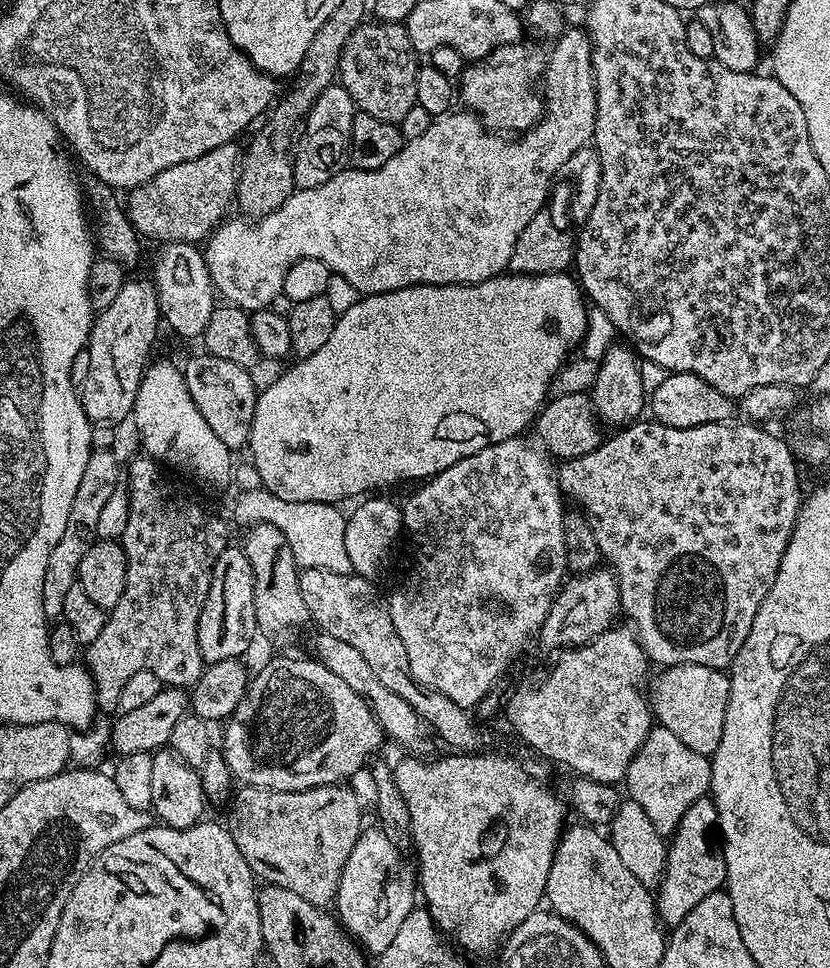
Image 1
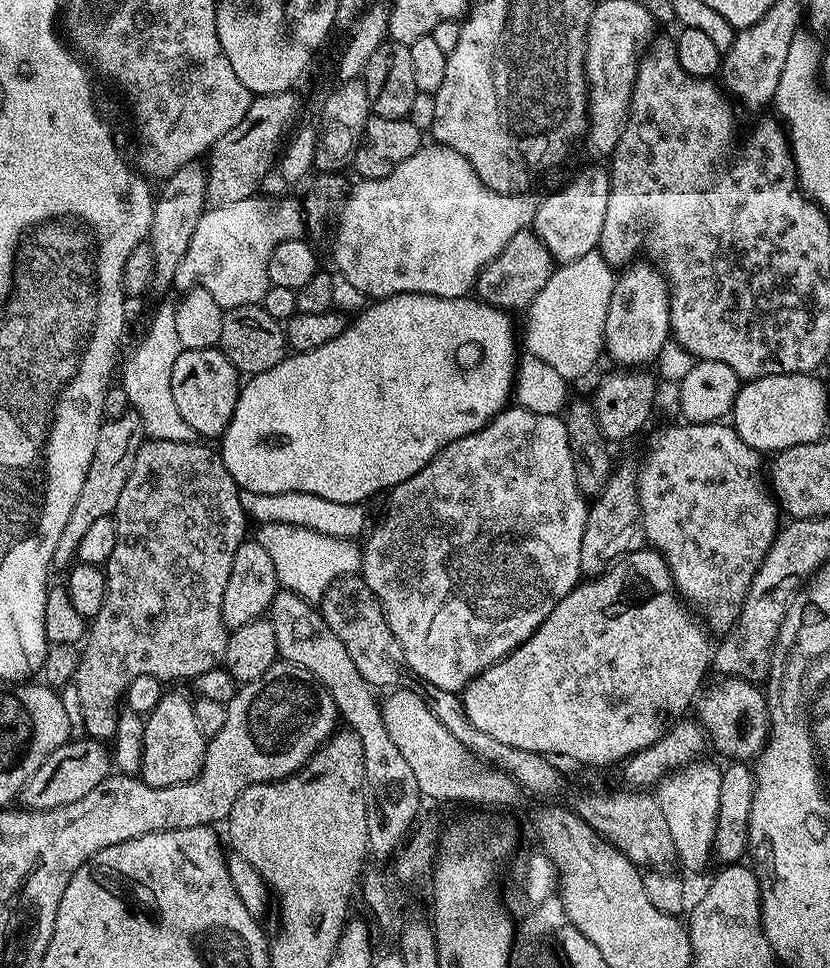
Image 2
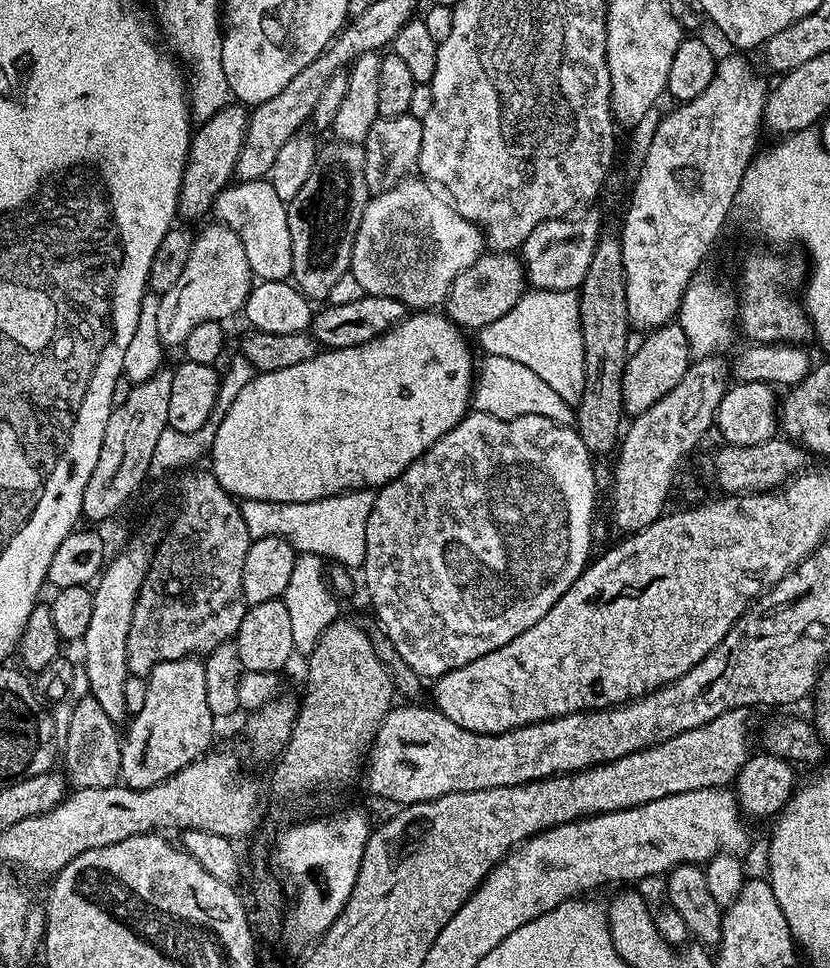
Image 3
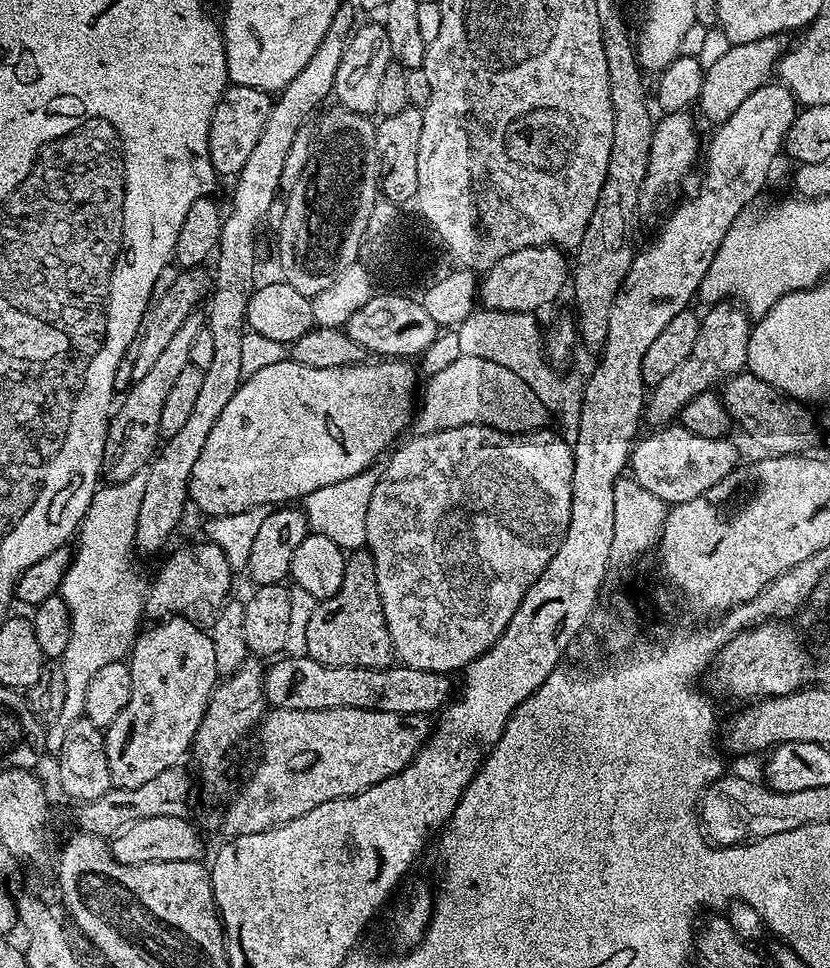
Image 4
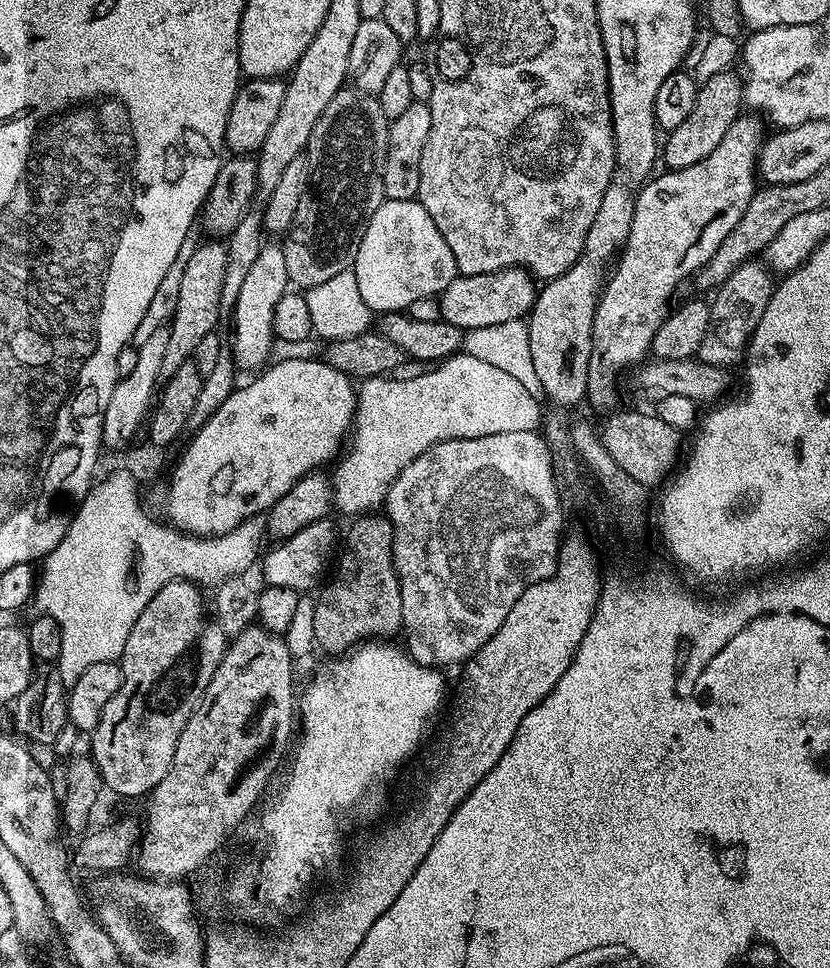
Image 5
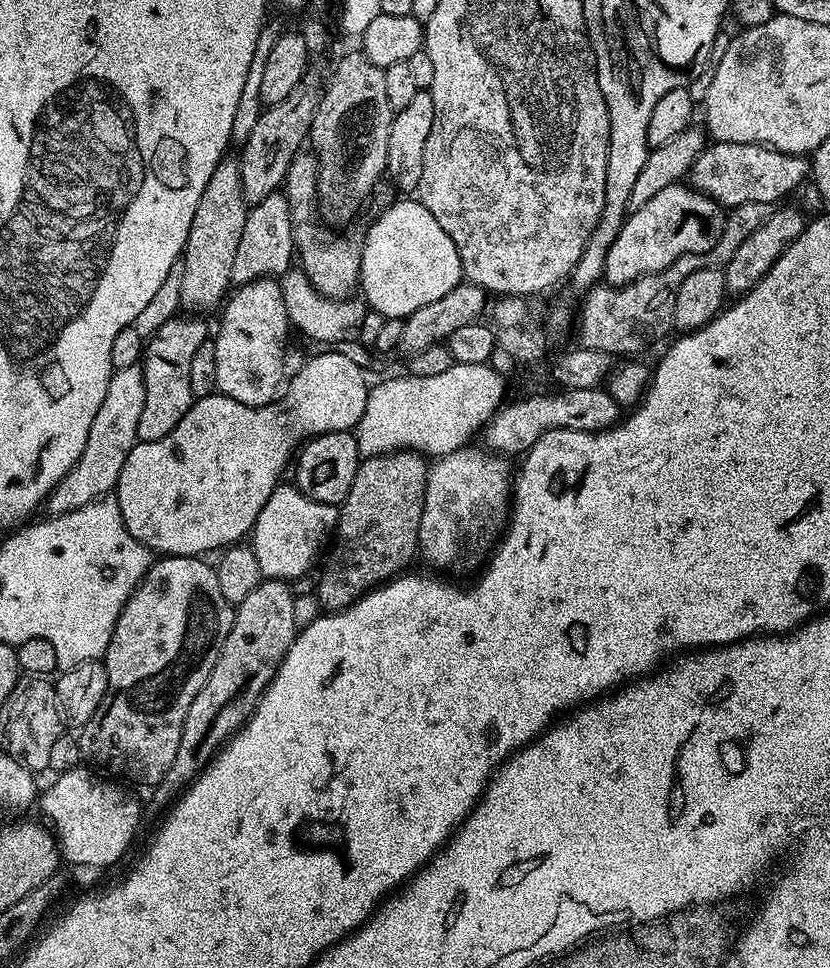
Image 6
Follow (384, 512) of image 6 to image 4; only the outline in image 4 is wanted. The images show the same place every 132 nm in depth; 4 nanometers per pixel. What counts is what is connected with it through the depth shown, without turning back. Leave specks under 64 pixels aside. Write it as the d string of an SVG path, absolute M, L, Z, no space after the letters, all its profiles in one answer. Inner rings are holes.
M356 550L344 561L344 578L338 594L317 603L310 626L306 629L307 657L326 667L393 667L392 639L386 626L372 556Z

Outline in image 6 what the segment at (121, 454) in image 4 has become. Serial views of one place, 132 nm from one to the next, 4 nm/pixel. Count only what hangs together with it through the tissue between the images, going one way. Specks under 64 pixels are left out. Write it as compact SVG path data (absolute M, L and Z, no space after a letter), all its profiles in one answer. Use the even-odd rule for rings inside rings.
M225 158L210 174L202 198L198 198L198 210L194 210L194 222L190 222L190 234L182 253L185 262L181 286L180 308L192 314L208 314L211 308L219 309L233 287L232 271L234 254L242 238L242 226L246 226L249 205L243 194L240 165L235 159Z

